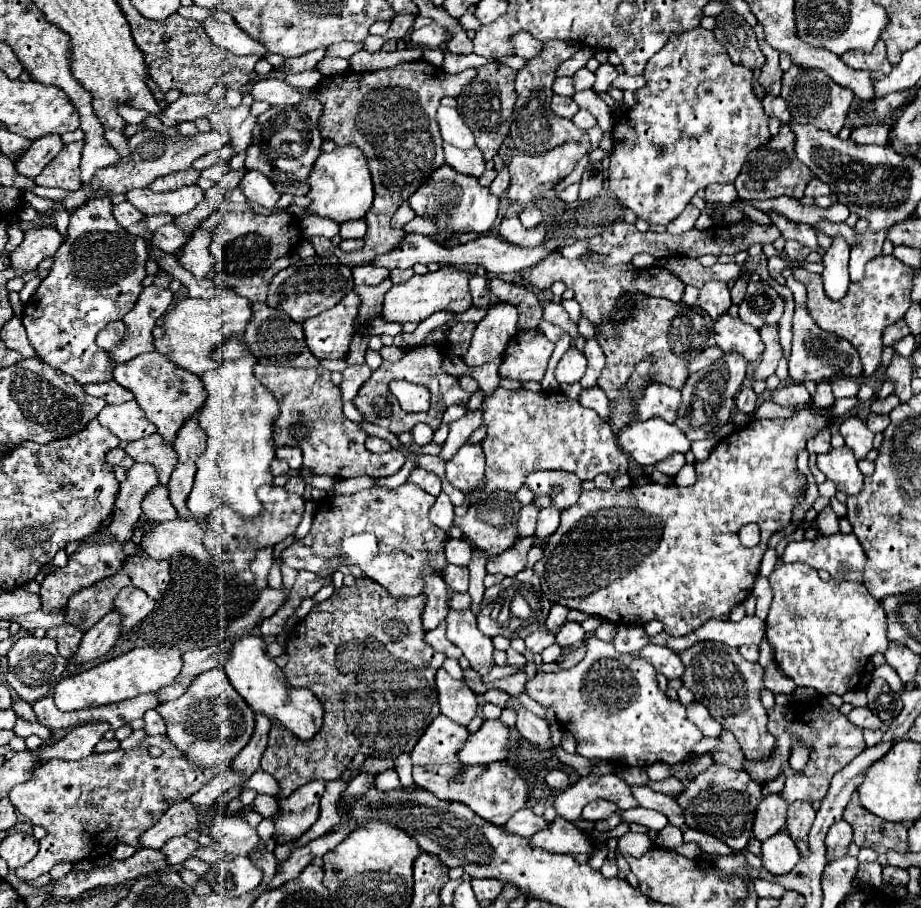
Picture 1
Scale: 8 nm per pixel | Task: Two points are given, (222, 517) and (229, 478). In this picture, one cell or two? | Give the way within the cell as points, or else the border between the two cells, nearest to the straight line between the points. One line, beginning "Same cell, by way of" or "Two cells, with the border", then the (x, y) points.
Two cells, with the border (205, 526), (211, 512), (214, 512), (215, 508), (218, 508), (222, 502), (227, 502), (230, 507), (233, 507), (243, 516)

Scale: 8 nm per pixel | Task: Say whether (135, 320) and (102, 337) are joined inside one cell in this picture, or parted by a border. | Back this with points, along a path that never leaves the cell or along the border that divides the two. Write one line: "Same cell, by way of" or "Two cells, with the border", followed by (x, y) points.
Two cells, with the border (109, 352), (111, 348), (121, 343), (123, 336), (127, 333), (127, 327), (122, 320)

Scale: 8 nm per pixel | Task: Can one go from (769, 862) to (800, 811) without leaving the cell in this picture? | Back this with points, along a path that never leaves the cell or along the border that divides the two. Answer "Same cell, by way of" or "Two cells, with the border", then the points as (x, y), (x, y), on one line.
Two cells, with the border (786, 829), (786, 831), (789, 833), (789, 836), (791, 836), (791, 838), (795, 841), (795, 844), (797, 844), (797, 846), (799, 847), (801, 859)

